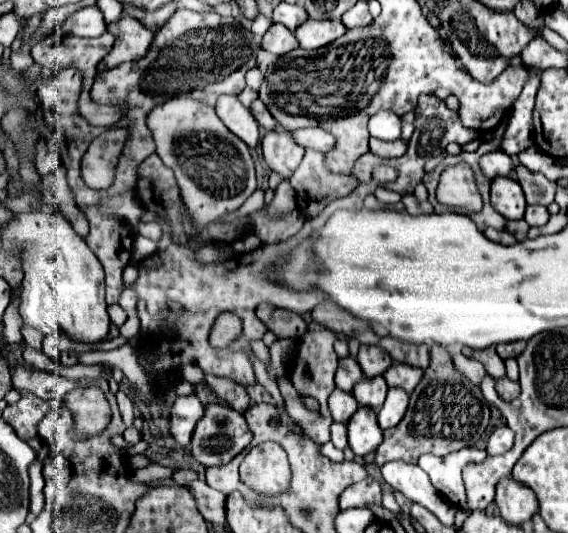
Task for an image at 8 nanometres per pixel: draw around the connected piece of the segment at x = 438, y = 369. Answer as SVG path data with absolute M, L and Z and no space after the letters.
M432 345L432 349L430 349L430 367L428 367L428 371L424 371L422 381L418 383L418 387L410 395L410 405L408 405L408 411L406 411L404 419L396 427L392 427L390 431L384 431L384 441L376 449L376 463L380 467L384 463L396 461L396 459L416 463L422 453L432 453L432 455L444 457L452 451L472 447L472 445L478 443L478 439L486 431L488 421L490 421L490 407L486 405L486 399L482 397L482 391L478 387L474 387L472 383L468 383L468 379L464 379L464 375L460 375L460 371L456 371L450 353L442 345Z

